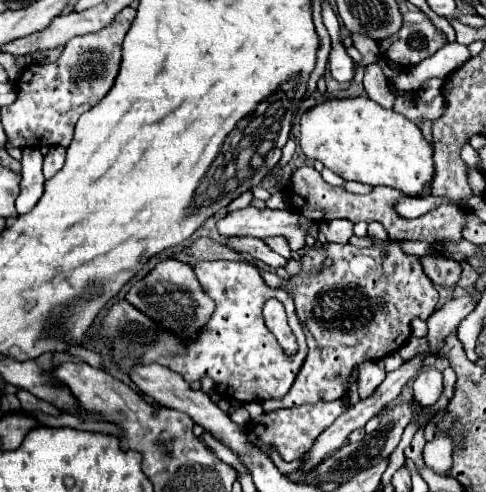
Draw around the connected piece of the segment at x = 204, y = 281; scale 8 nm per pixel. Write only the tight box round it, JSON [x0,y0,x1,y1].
[94,260,306,402]

